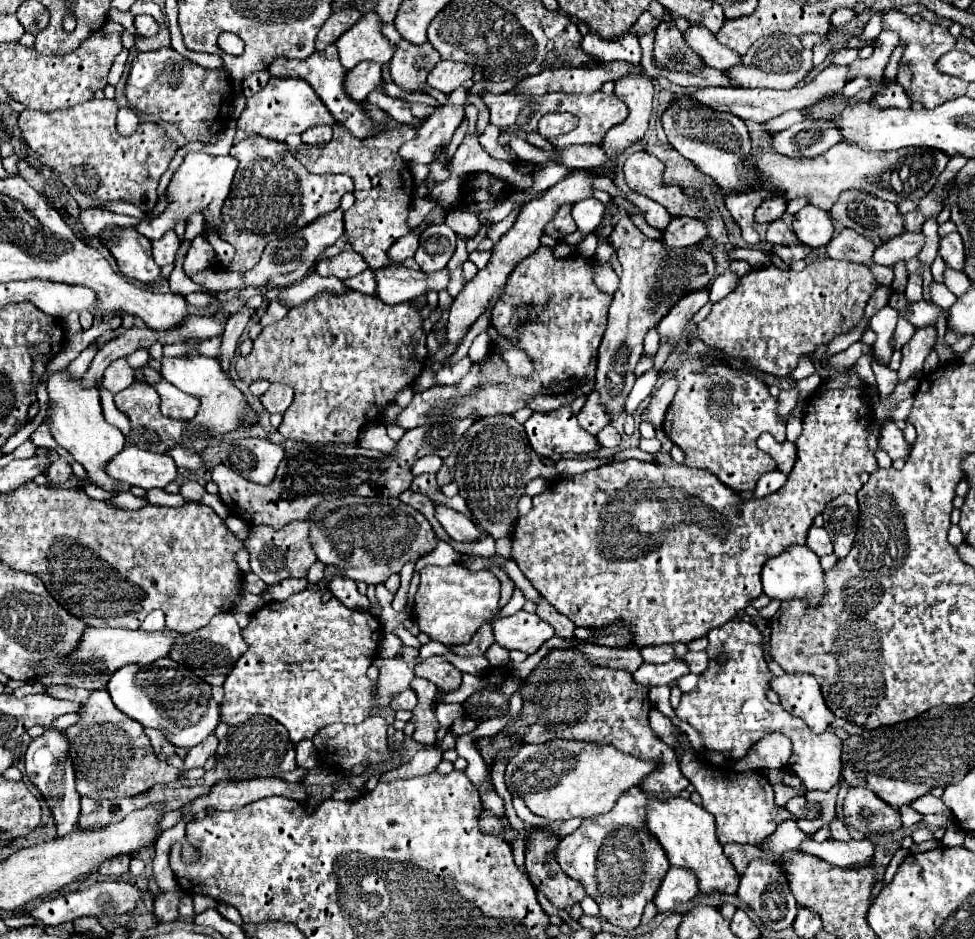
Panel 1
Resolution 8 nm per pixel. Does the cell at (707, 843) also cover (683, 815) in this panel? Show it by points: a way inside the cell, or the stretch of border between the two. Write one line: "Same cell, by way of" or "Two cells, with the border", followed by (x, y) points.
Same cell, by way of (692, 829)

